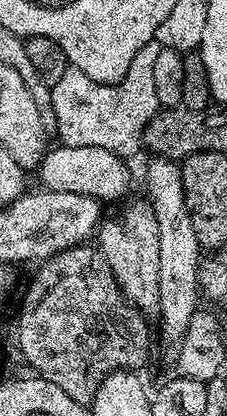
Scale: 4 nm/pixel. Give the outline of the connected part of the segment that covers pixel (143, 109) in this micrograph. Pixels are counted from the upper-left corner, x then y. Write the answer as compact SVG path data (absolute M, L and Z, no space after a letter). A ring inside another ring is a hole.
M153 43L142 47L138 55L134 55L134 63L130 63L130 71L116 85L103 85L92 81L85 73L69 71L58 79L54 86L54 119L56 120L55 136L63 144L70 147L106 147L121 155L141 152L144 129L148 121L158 112L160 104L158 95L154 95L154 59L158 59L161 46Z

